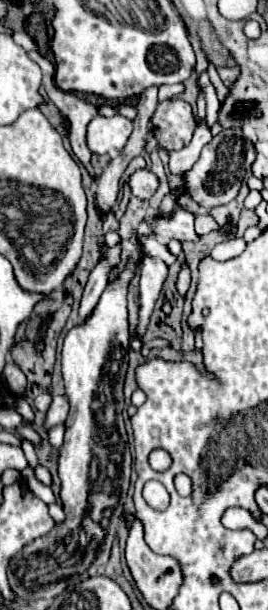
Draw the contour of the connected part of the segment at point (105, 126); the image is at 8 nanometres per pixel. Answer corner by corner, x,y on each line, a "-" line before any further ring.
97,115
97,119
93,119
93,123
89,123
87,127
89,149
97,155
121,151
127,145
131,131
133,131
133,123
123,115
115,115
115,117

